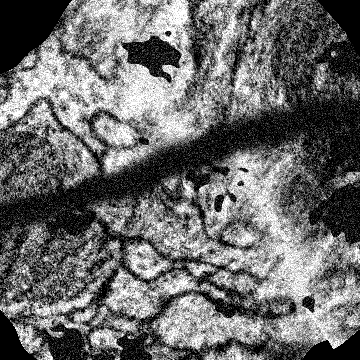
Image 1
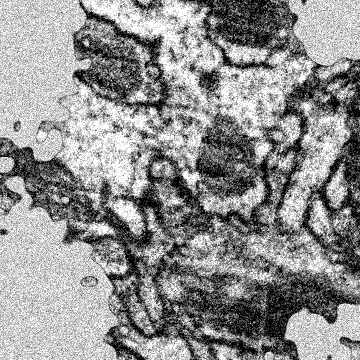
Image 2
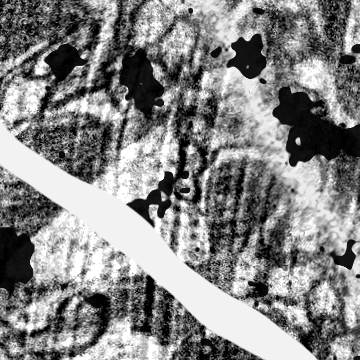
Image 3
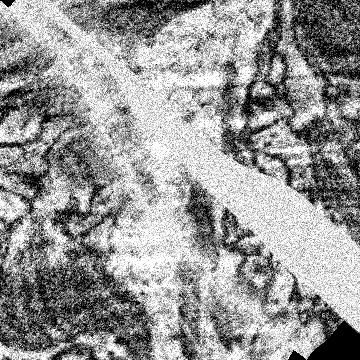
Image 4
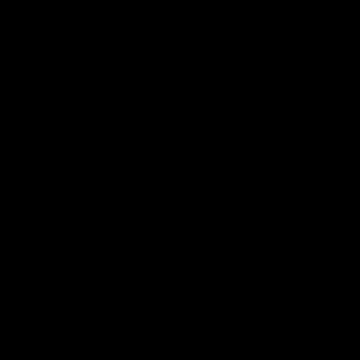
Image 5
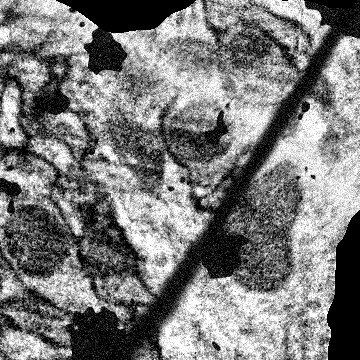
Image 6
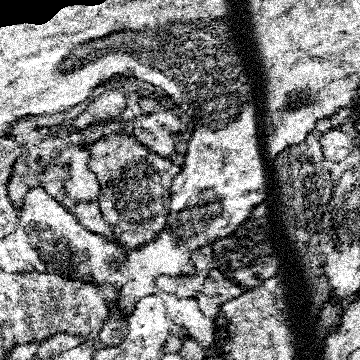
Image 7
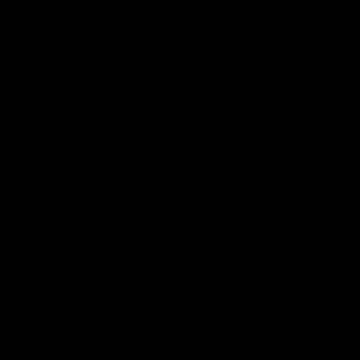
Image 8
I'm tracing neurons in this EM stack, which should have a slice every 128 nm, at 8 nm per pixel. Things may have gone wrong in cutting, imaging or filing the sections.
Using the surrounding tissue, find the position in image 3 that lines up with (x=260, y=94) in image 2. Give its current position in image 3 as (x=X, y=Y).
(x=262, y=271)

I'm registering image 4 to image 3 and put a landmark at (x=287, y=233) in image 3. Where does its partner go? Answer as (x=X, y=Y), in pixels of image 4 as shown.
(x=23, y=161)

